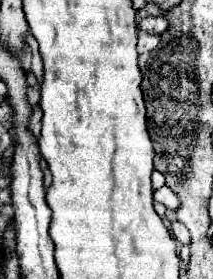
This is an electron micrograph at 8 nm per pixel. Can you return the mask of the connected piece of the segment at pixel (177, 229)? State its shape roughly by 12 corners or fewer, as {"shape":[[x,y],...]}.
{"shape":[[177,220],[171,236],[182,245],[190,244],[187,228]]}

